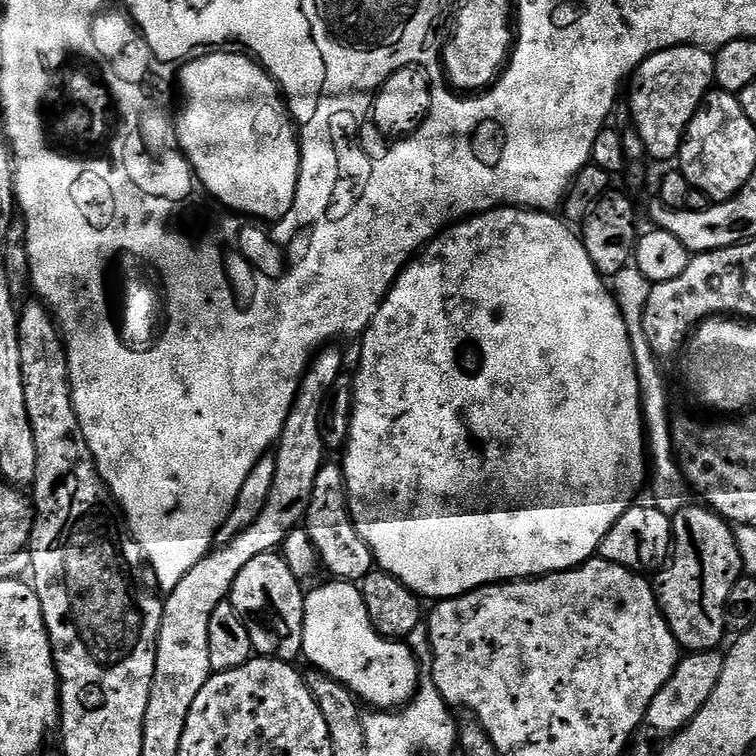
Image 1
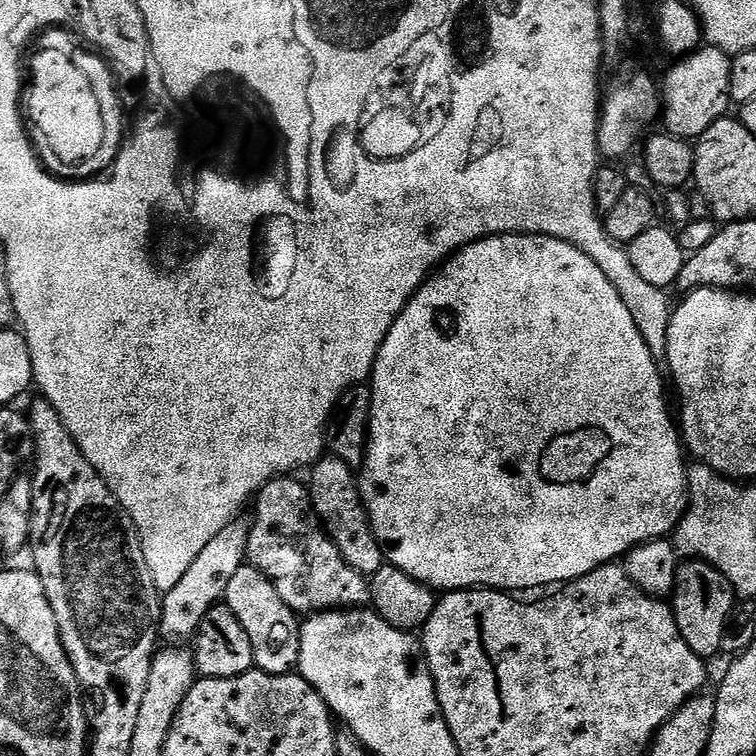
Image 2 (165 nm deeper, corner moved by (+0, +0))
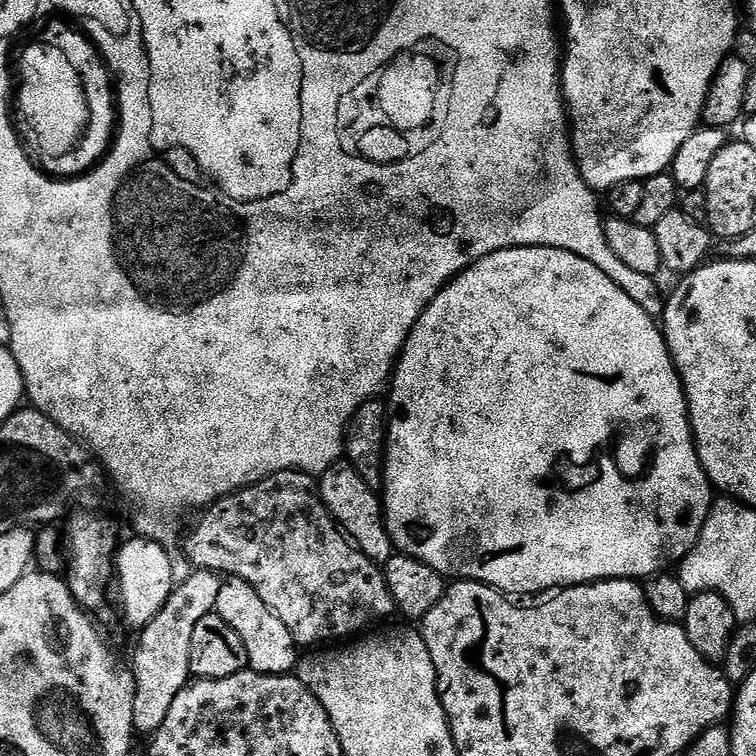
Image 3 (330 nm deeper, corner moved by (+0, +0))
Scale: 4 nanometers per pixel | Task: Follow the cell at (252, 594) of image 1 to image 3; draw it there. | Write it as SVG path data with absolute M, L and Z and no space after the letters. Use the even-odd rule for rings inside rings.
M228 578L223 581L218 590L217 614L226 618L226 623L242 637L248 655L248 668L253 672L265 672L267 676L282 676L291 673L298 663L298 645L282 626L282 618L258 598L258 590L250 586L250 582Z

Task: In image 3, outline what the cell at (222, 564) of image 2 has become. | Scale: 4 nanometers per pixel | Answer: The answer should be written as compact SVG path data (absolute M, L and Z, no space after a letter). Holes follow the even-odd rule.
M196 570L172 589L166 606L139 633L136 653L130 659L132 676L136 680L134 690L134 729L145 738L151 737L166 722L174 698L188 683L190 670L190 641L194 639L194 626L216 610L221 577L215 572Z

